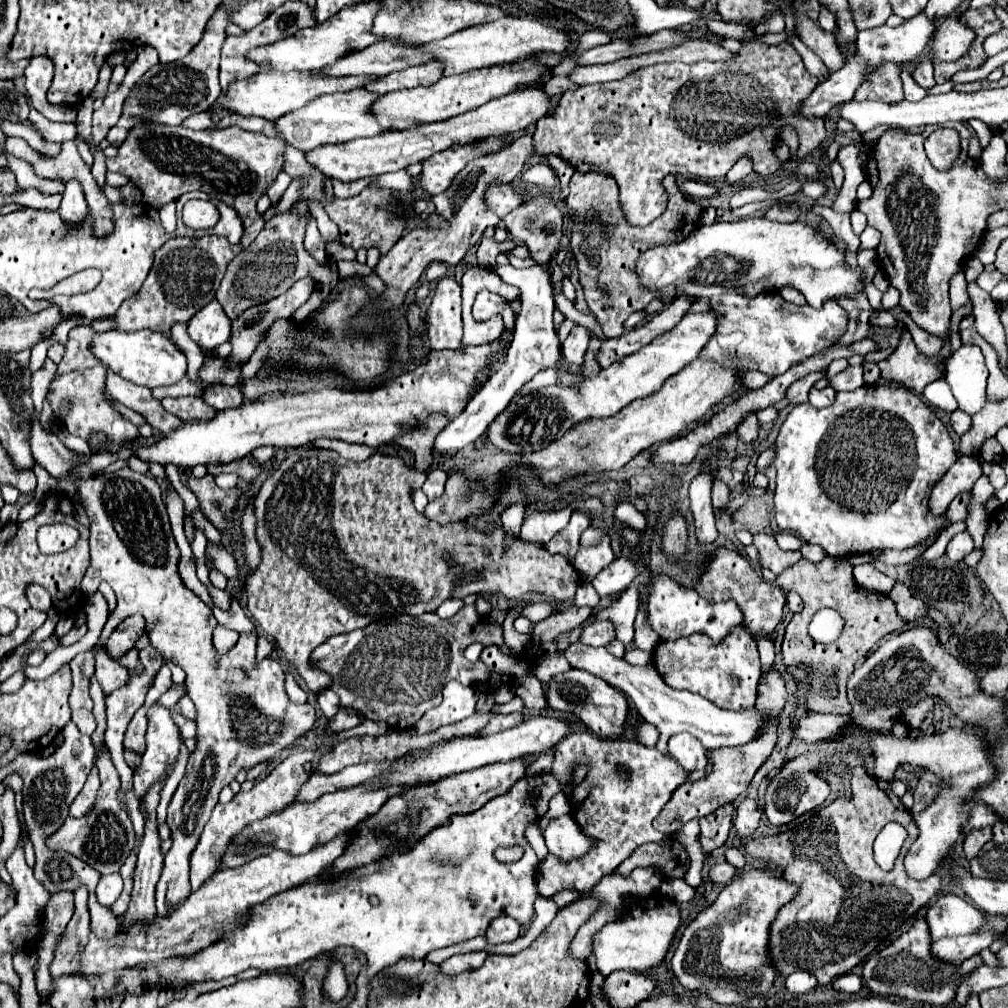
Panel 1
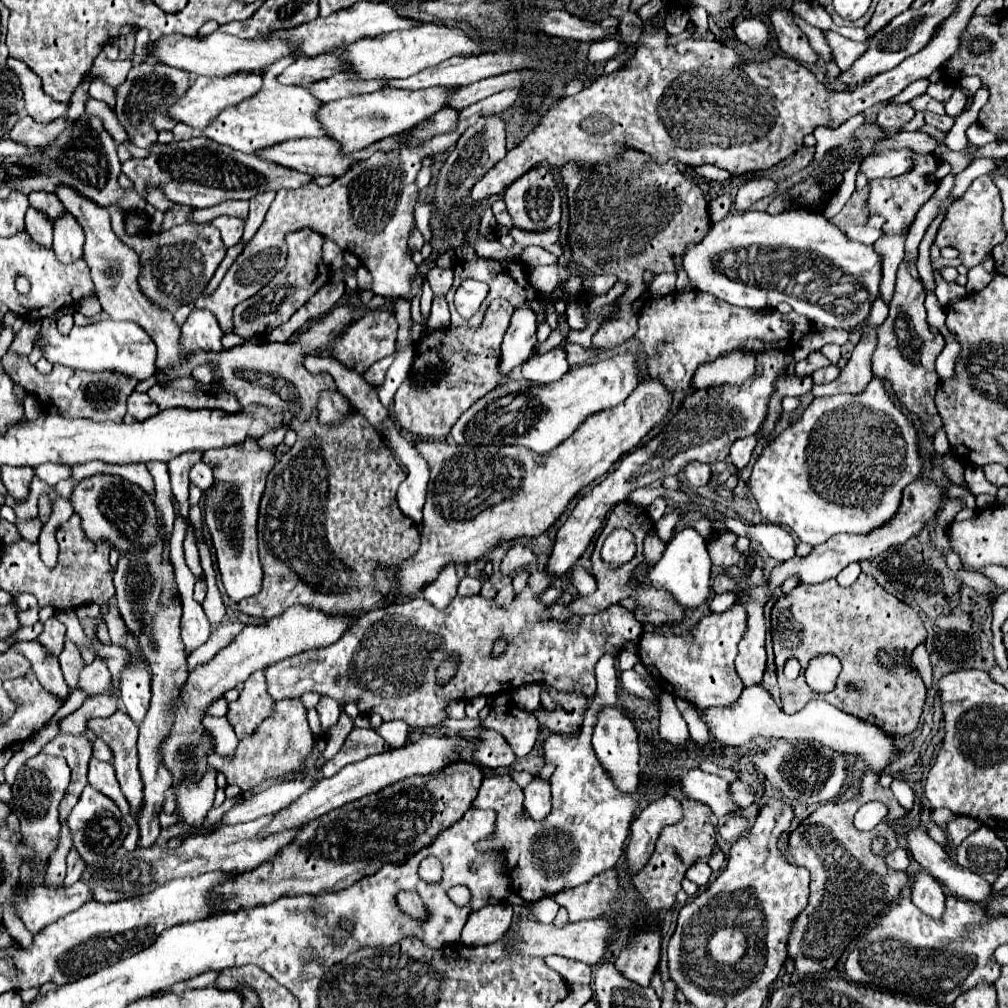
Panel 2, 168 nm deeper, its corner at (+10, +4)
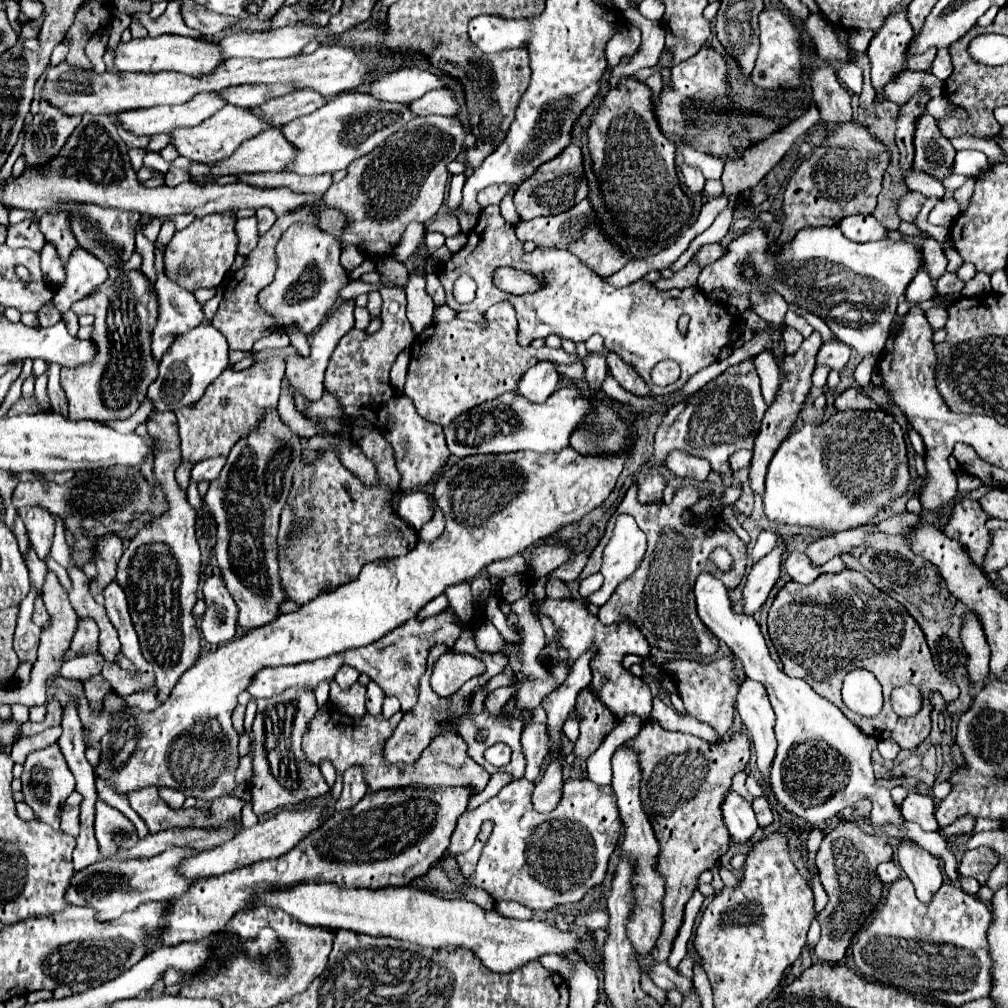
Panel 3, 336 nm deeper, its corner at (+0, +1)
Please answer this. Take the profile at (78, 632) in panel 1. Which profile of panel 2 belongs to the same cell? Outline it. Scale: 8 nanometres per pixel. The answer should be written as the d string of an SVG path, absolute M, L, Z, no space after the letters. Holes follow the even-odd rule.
M90 603L87 605L83 605L80 607L77 607L75 609L77 618L79 621L82 621L84 619L96 619L100 616L100 606L96 603Z

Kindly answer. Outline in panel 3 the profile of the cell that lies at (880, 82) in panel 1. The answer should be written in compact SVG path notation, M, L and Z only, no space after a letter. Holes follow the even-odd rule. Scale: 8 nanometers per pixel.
M923 114L917 120L915 130L915 170L941 182L945 176L951 176L953 160L955 148L951 146L949 138L943 138L931 114Z

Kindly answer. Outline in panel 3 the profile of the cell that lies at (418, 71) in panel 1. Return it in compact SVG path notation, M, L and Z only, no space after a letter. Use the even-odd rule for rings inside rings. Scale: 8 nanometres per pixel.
M301 90L301 92L291 92L279 98L273 98L265 104L259 104L253 108L253 112L261 112L261 116L269 116L273 124L287 124L299 116L311 114L313 110L321 108L325 104L325 96L311 92L311 90Z

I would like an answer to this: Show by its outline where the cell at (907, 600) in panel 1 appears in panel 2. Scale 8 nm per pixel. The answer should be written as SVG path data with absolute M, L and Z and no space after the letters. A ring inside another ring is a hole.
M923 643L915 647L915 651L913 651L913 655L911 655L911 661L913 661L913 665L921 671L921 677L923 677L925 687L927 689L931 688L932 666L931 663L929 663L929 655L927 655L927 649L925 649Z

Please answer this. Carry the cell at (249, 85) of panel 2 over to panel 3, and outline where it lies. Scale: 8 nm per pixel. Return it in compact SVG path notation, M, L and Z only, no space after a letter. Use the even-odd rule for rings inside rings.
M207 92L197 94L193 96L193 100L177 106L157 106L133 112L117 112L117 124L125 132L131 132L133 136L153 136L169 132L177 126L197 126L223 106L225 102L215 92Z

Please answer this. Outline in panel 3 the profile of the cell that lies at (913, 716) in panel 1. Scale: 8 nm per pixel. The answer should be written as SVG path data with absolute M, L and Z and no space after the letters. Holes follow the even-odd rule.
M845 568L837 574L823 574L809 586L787 582L773 600L767 628L783 662L783 672L791 678L807 680L807 684L817 690L819 696L841 708L841 712L845 712L855 726L875 740L893 738L903 750L911 750L919 746L931 732L931 700L923 702L923 708L917 716L899 718L891 710L889 702L889 694L895 686L919 684L923 698L931 698L931 692L939 692L945 702L959 698L957 684L937 672L925 642L925 634L917 622L897 600L877 590L863 574L855 570ZM853 668L869 670L883 686L883 710L873 718L851 712L841 700L843 678Z

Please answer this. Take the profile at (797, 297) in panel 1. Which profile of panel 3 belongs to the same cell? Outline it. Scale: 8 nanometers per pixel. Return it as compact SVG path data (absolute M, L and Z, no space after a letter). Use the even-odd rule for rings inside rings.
M791 309L785 315L785 323L796 329L804 338L808 338L813 332L813 328L807 321L803 317L797 316Z

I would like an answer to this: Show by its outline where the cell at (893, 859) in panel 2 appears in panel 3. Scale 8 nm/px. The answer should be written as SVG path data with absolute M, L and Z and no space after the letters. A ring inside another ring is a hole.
M889 860L889 862L883 862L883 864L877 866L877 874L879 874L879 880L883 884L891 884L891 882L895 882L899 878L901 870L893 860Z

